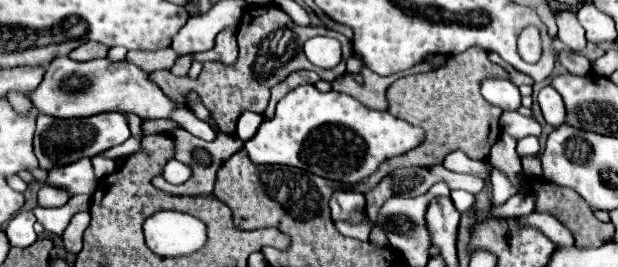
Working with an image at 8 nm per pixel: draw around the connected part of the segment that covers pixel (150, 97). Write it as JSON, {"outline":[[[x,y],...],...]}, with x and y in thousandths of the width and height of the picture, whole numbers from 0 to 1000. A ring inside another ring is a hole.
{"outline":[[[110,210],[87,217],[74,262],[68,315],[58,330],[58,345],[49,367],[68,427],[78,427],[87,442],[139,442],[165,419],[217,419],[230,449],[278,442],[298,487],[337,532],[350,517],[346,487],[333,457],[320,449],[311,427],[311,412],[288,390],[275,390],[275,375],[262,352],[262,337],[239,300],[239,277],[204,225],[178,232],[175,217],[165,217],[165,225],[146,225],[146,232],[120,232]]]}

